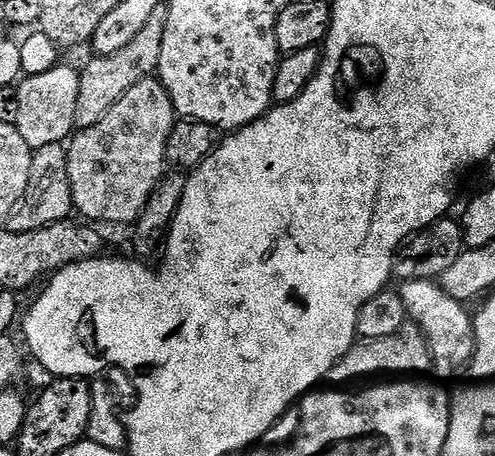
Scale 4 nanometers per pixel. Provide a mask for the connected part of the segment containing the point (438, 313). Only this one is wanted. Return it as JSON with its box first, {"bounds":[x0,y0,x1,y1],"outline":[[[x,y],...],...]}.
{"bounds":[398,280,475,380],"outline":[[[409,280],[398,289],[399,297],[405,302],[405,310],[410,323],[418,325],[427,339],[431,354],[431,372],[443,380],[451,380],[463,371],[468,371],[469,365],[475,358],[475,322],[472,313],[467,313],[468,305],[457,298],[445,294],[445,290],[433,280]]]}

